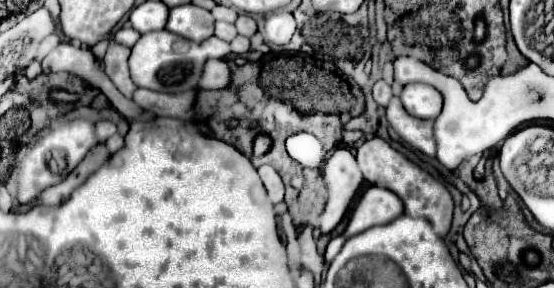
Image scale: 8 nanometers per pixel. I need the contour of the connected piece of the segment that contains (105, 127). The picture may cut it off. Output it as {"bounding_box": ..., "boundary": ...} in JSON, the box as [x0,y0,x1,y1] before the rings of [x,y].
{"bounding_box":[96,121,118,143],"boundary":[[[98,121],[96,123],[96,135],[98,135],[98,141],[100,143],[104,143],[114,133],[118,133],[118,127],[114,123],[110,123],[110,121]]]}

